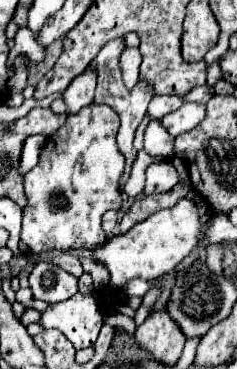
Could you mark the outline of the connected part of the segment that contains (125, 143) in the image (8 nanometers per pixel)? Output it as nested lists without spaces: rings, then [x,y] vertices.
[[[121,36],[121,38],[115,38],[115,40],[107,42],[107,44],[101,48],[101,52],[97,54],[97,58],[91,62],[91,68],[95,68],[97,74],[99,74],[99,78],[97,78],[97,90],[95,90],[95,102],[97,102],[97,104],[109,104],[109,106],[117,112],[117,116],[121,118],[121,128],[119,128],[119,134],[117,134],[117,144],[119,144],[119,150],[121,150],[121,152],[125,154],[125,158],[127,158],[125,172],[123,172],[123,176],[121,176],[121,180],[119,180],[119,186],[121,186],[121,188],[125,186],[125,182],[127,182],[127,178],[129,178],[129,170],[131,170],[133,158],[137,156],[137,150],[133,148],[135,130],[137,130],[137,126],[141,124],[141,120],[145,118],[147,106],[149,106],[149,102],[151,102],[151,98],[153,98],[153,88],[151,88],[147,82],[143,82],[143,80],[139,80],[131,90],[123,84],[121,68],[119,68],[119,56],[121,56],[123,50],[125,50],[125,38]]]

